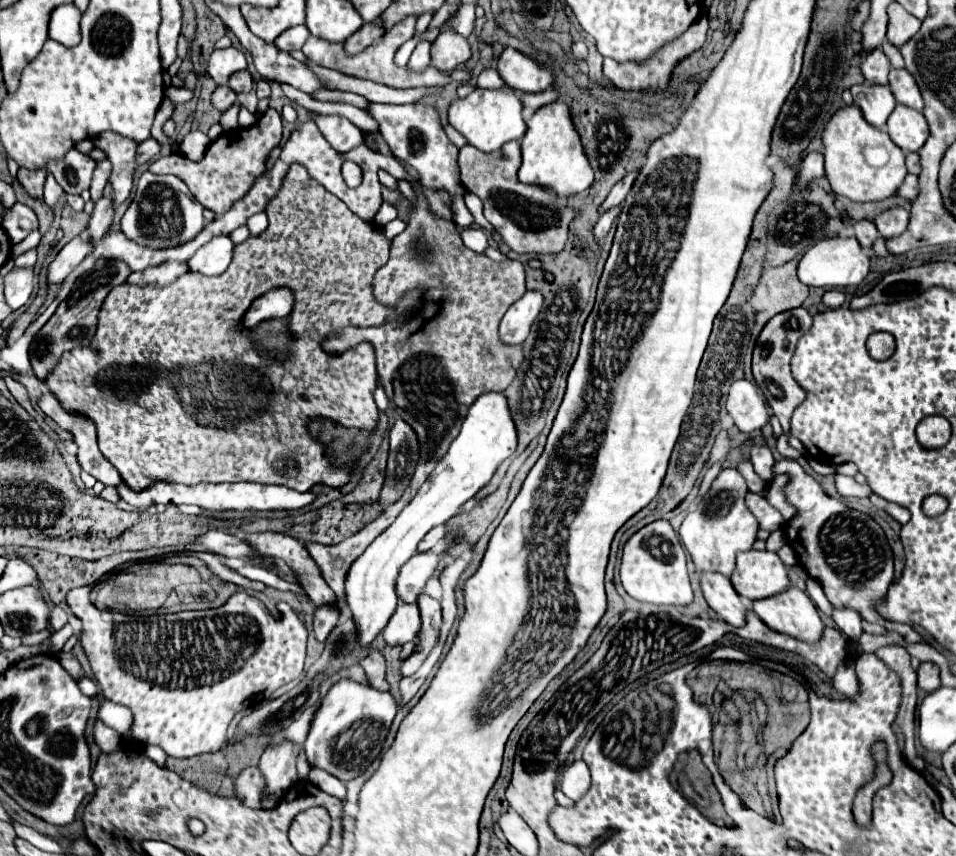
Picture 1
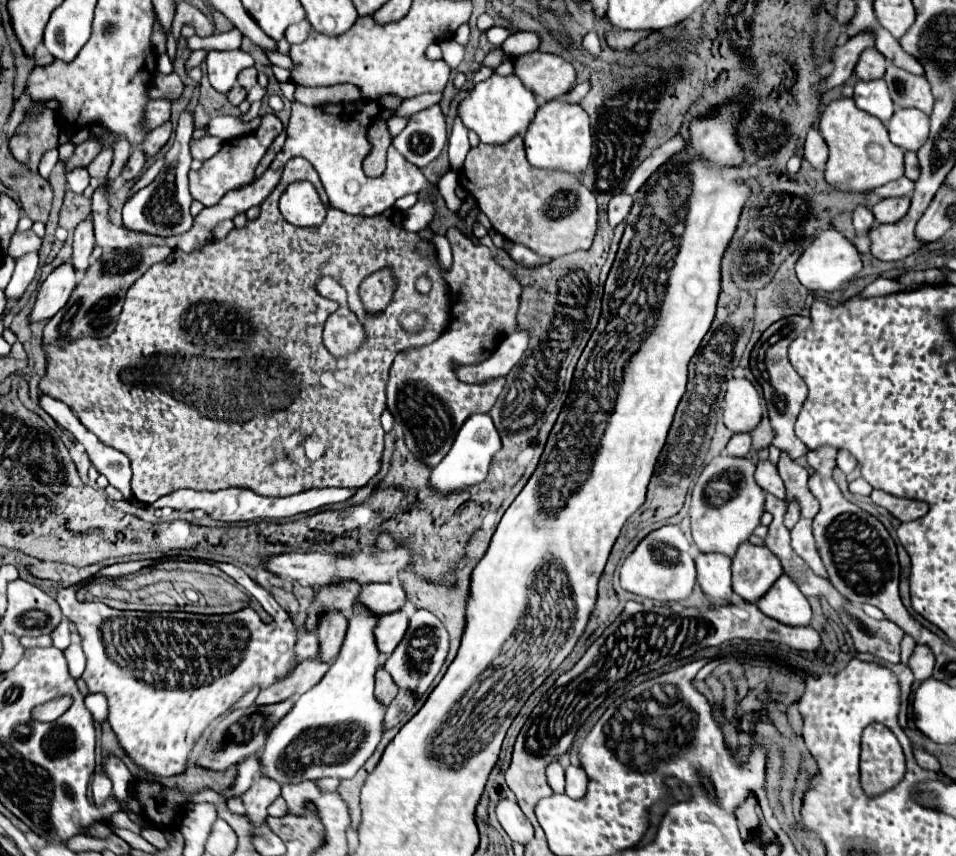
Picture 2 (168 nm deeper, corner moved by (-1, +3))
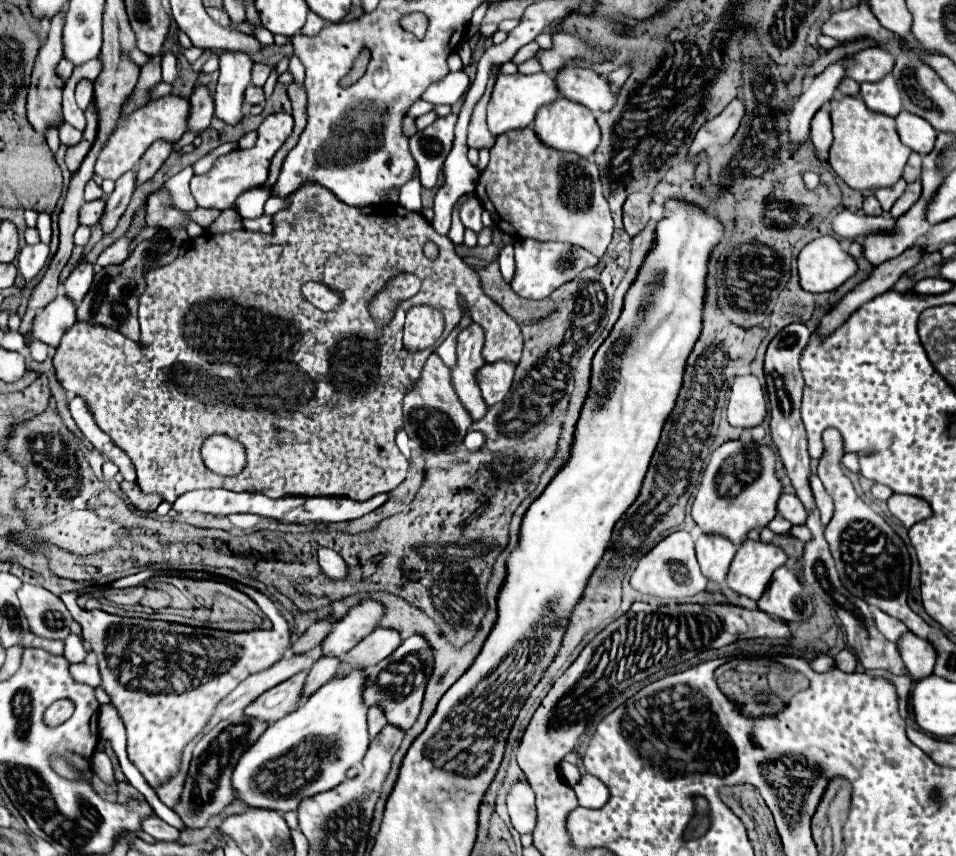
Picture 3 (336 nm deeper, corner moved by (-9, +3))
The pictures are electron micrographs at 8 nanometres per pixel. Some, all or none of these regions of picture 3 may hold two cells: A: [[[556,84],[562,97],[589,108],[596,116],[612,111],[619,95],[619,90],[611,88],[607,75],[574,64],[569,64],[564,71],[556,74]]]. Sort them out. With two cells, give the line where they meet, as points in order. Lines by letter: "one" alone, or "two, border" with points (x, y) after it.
A: one

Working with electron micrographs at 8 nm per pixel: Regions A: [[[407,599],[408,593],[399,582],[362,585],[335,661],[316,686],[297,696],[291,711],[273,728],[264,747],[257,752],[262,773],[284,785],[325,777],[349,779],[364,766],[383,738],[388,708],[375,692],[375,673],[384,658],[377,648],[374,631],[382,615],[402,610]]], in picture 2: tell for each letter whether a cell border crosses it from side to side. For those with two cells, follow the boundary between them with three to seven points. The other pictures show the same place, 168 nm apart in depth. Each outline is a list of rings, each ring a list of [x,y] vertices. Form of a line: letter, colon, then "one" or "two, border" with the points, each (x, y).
A: two, border (358, 601), (361, 600), (374, 612), (381, 615)

